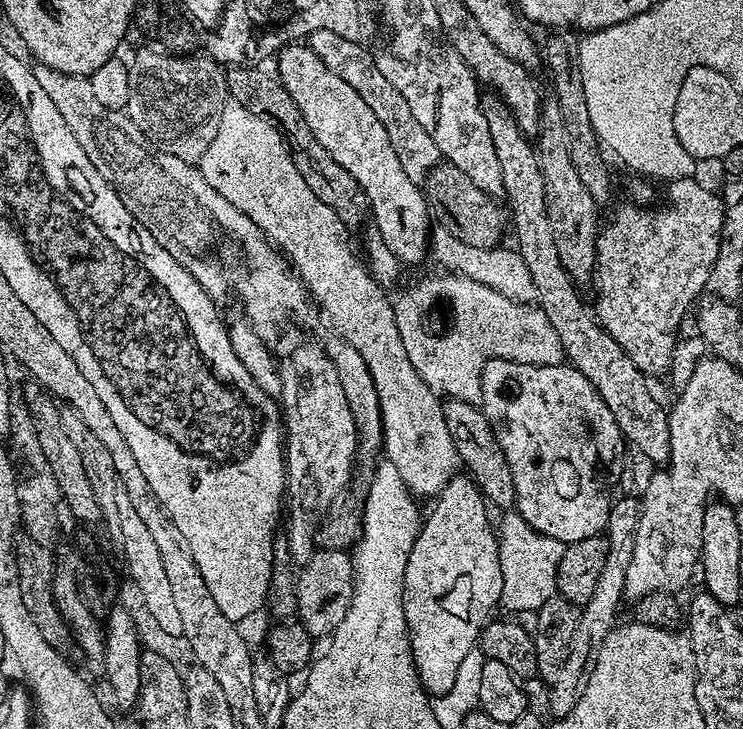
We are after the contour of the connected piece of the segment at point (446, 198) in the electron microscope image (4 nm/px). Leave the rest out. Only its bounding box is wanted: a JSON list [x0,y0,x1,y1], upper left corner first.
[422,162,506,248]

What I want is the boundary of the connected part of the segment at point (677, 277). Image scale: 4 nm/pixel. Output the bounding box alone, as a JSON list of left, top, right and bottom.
[594,178,724,378]

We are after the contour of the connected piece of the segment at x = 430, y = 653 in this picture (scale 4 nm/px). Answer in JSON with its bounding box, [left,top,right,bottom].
[404,474,502,697]

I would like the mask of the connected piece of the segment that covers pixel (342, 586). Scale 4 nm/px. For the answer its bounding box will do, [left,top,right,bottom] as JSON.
[295,547,353,638]

